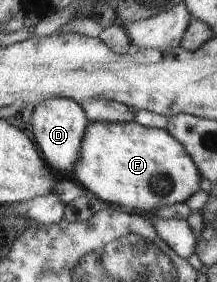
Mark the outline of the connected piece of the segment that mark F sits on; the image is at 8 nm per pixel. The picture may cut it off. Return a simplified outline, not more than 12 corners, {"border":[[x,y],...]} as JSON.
{"border":[[90,122],[71,178],[134,212],[200,188],[161,128]]}

